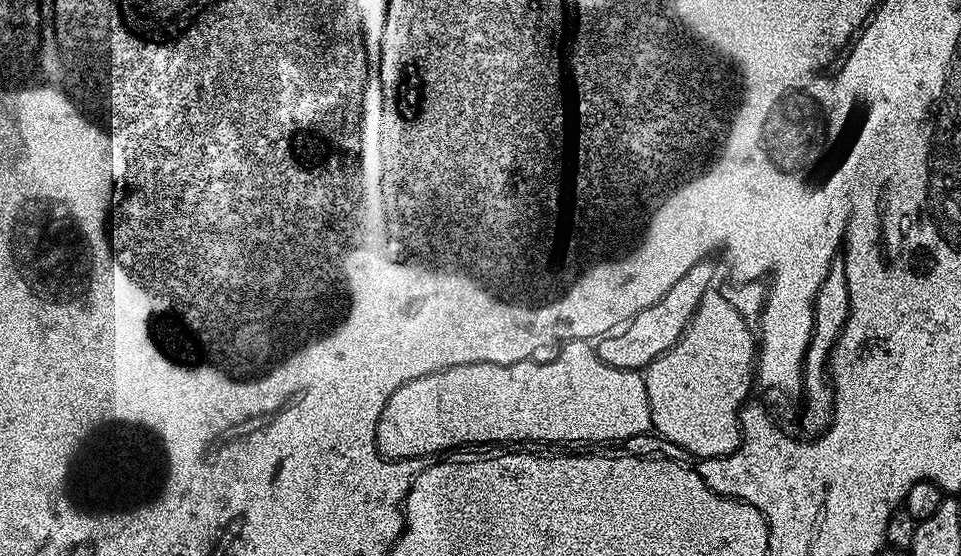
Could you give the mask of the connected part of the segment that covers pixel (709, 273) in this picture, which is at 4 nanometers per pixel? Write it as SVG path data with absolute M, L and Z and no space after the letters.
M709 259L696 261L672 284L670 290L657 300L654 306L641 309L638 315L631 317L625 328L614 335L603 335L595 345L596 356L615 369L641 371L667 352L681 337L689 324L702 296L713 285L714 266Z

